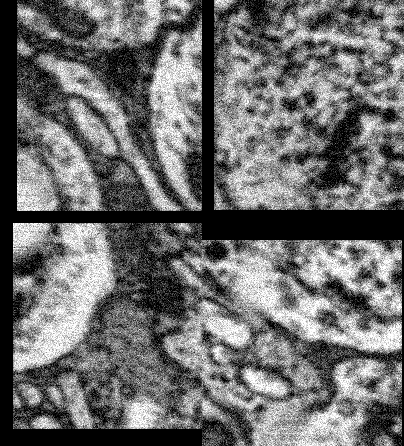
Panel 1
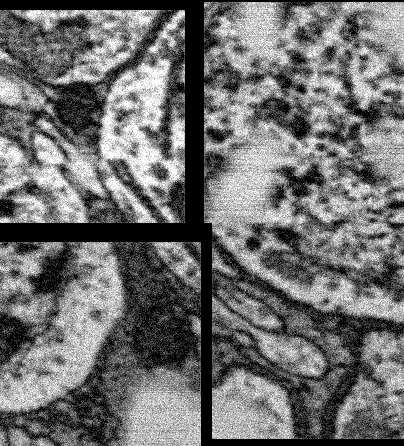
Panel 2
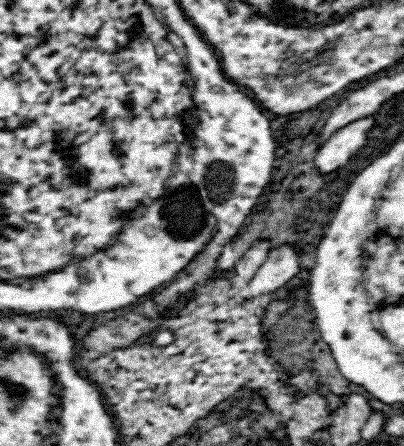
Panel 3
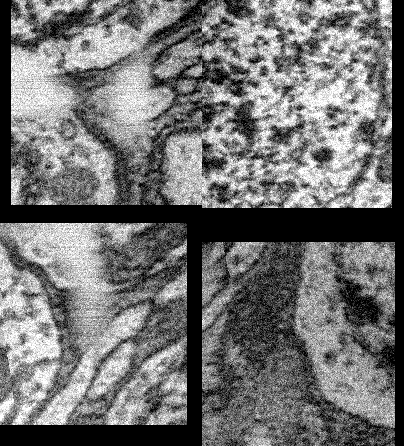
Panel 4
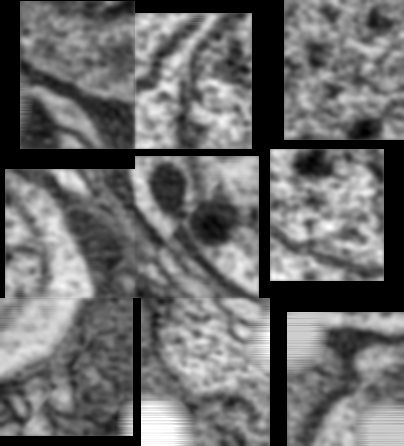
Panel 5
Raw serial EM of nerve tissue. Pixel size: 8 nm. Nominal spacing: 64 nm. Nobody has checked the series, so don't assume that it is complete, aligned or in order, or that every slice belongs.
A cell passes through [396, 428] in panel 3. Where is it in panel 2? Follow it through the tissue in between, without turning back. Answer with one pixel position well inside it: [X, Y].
[21, 442]

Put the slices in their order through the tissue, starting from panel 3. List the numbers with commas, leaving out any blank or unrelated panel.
3, 5, 1, 4, 2

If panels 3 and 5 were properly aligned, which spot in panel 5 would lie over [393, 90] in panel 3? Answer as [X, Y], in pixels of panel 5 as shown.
[28, 98]

